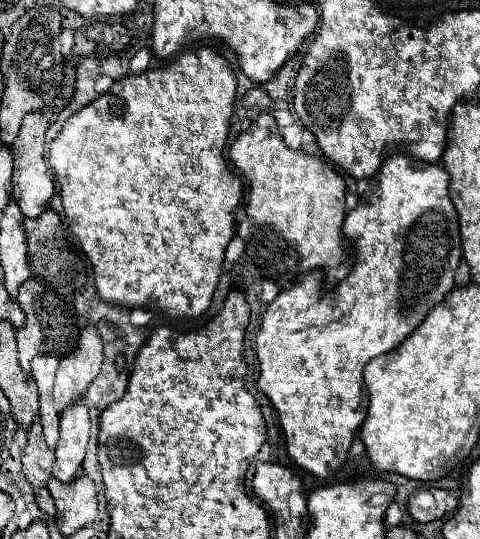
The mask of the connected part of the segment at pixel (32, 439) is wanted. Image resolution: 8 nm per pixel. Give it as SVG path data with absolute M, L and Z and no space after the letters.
M36 415L34 423L32 423L32 429L28 431L26 451L22 455L22 473L26 475L26 481L34 489L36 505L48 517L56 515L54 499L50 497L50 493L46 489L46 483L52 477L52 467L54 467L54 451L48 449L46 441L44 441L44 435L42 435L42 429L40 429L40 419Z

